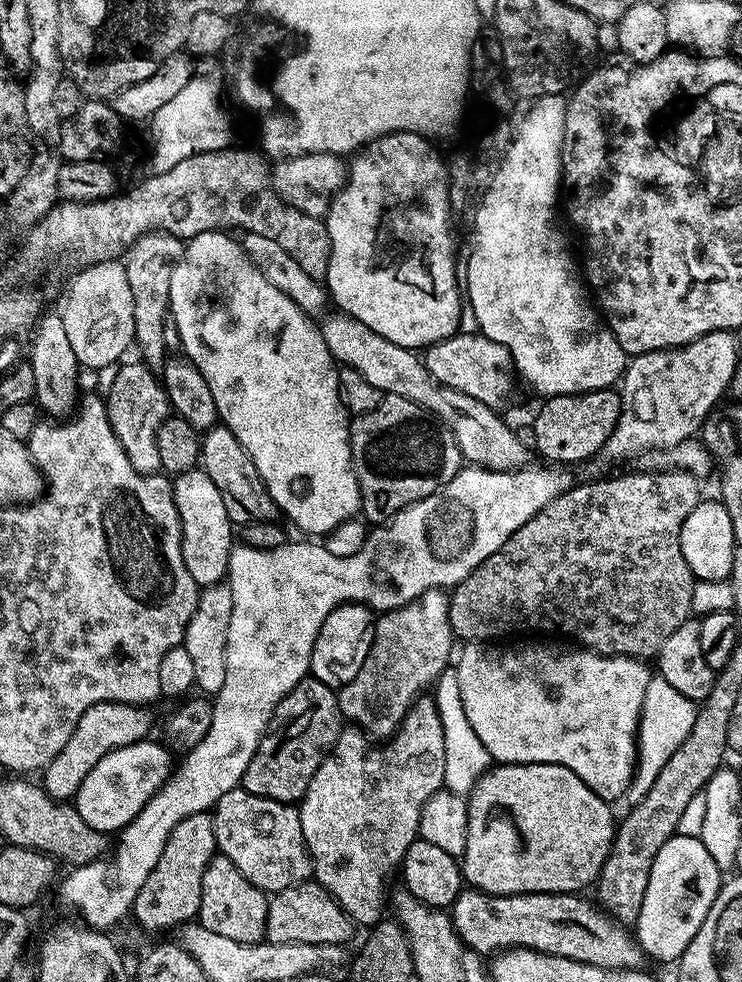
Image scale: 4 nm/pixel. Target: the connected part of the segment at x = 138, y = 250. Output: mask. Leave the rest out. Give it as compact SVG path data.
M159 230L137 236L122 257L126 282L130 282L130 294L134 298L134 348L140 351L139 359L153 370L163 369L169 355L164 323L167 325L170 320L170 274L181 251L181 241L169 232Z

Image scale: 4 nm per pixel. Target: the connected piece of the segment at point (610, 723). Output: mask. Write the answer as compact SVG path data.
M532 638L529 644L508 644L512 642L468 642L463 645L464 648L459 649L458 659L455 661L456 664L456 688L460 691L460 704L464 707L464 720L470 726L474 726L474 734L478 734L478 738L482 742L482 746L486 746L489 757L493 761L499 762L500 764L557 764L558 766L566 766L566 770L574 770L574 774L578 774L578 778L582 778L582 782L586 782L586 786L590 786L590 790L594 790L594 794L598 794L603 800L609 802L616 802L619 796L623 797L628 791L628 787L632 784L632 778L636 771L636 761L638 759L638 729L640 727L640 712L642 710L642 702L646 698L646 686L650 679L650 671L643 659L633 658L630 656L604 656L600 652L593 652L591 648L585 648L583 646L573 646L568 642L560 642L564 644L551 644L551 639L548 638Z

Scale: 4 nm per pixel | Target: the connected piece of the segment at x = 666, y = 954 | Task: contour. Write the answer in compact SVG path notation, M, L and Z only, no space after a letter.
M671 836L658 850L658 858L650 870L650 883L646 885L646 898L642 898L642 910L634 925L634 939L645 957L653 956L656 960L679 961L680 956L694 942L694 934L702 930L702 922L706 922L706 914L710 914L710 906L714 906L714 898L720 893L722 873L720 867L710 858L710 850L701 842L699 836Z

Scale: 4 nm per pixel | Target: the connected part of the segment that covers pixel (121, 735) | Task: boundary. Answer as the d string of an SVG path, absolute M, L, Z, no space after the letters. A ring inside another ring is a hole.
M102 702L90 706L82 718L78 718L78 726L74 726L74 734L70 734L66 746L54 754L54 758L42 770L42 787L45 792L54 800L68 802L73 799L82 786L82 778L106 758L114 750L122 746L137 744L138 741L145 739L152 728L152 716L147 707L139 704L115 704L114 702Z

